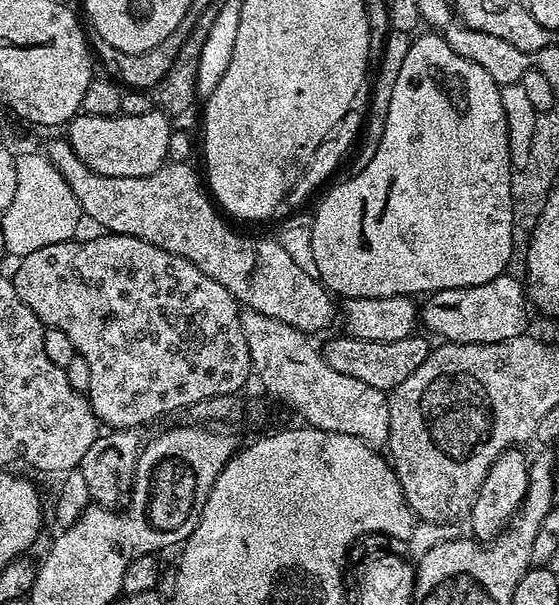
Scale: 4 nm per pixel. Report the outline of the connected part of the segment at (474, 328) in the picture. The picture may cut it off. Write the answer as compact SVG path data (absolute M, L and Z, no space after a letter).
M502 274L491 282L483 282L479 286L466 288L444 288L432 293L429 300L423 304L423 324L430 328L435 335L441 336L442 341L451 344L491 344L495 339L512 336L522 326L522 311L527 307L527 292L515 277Z

